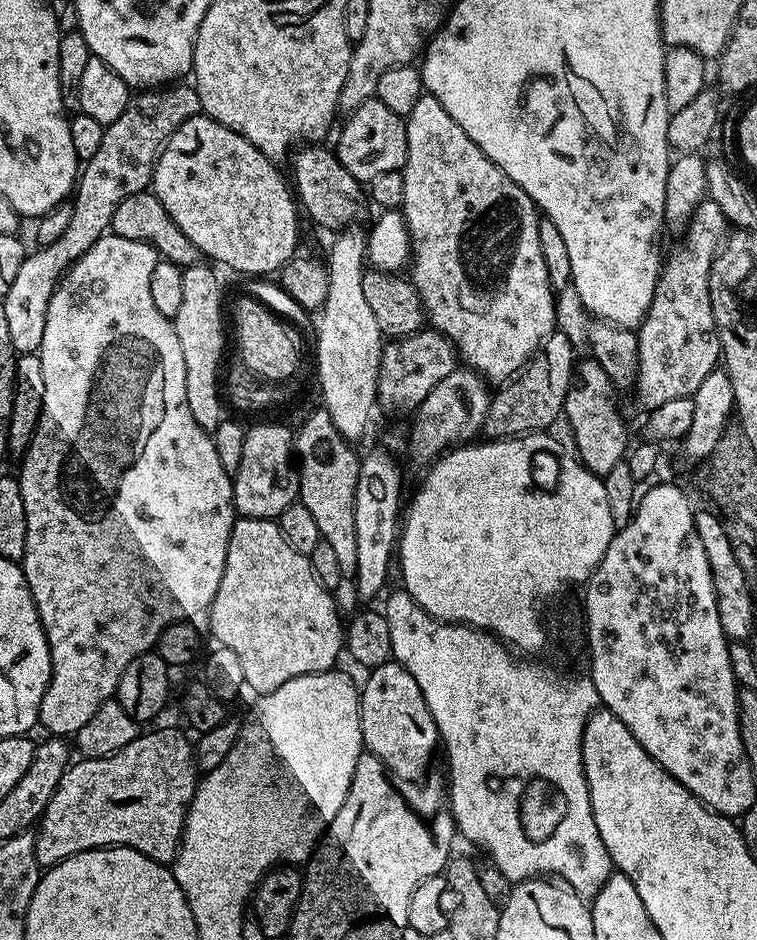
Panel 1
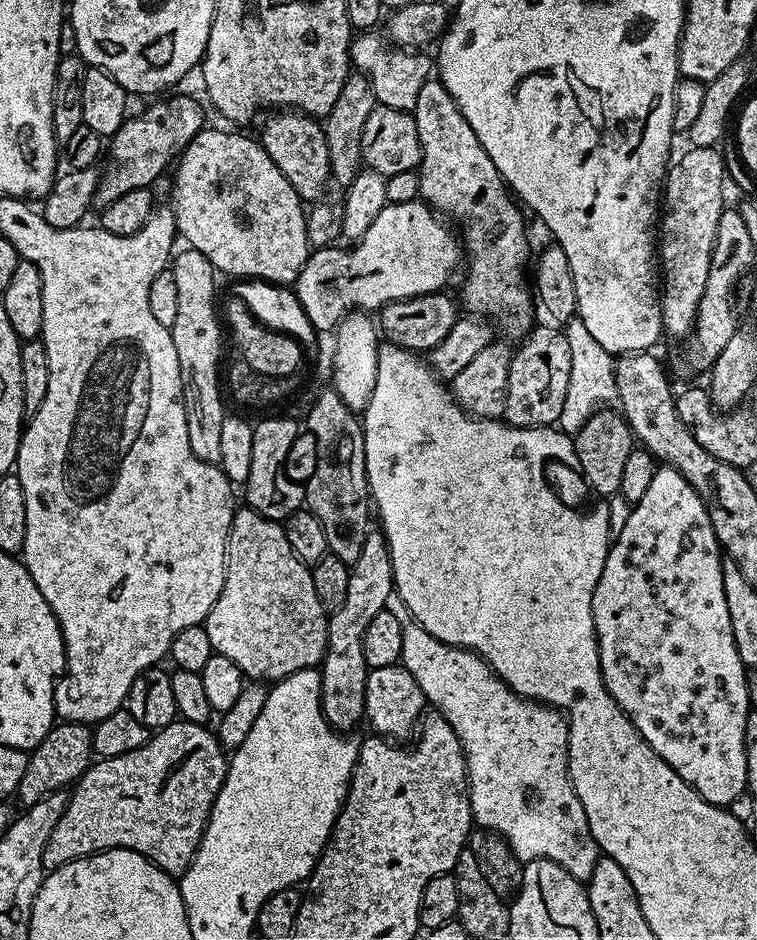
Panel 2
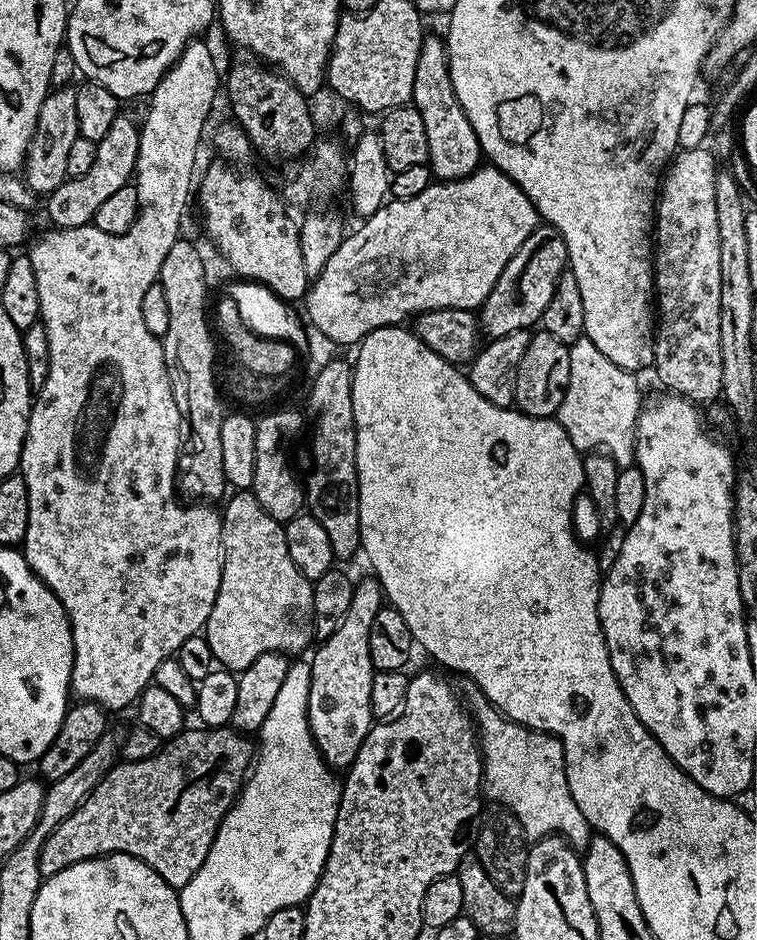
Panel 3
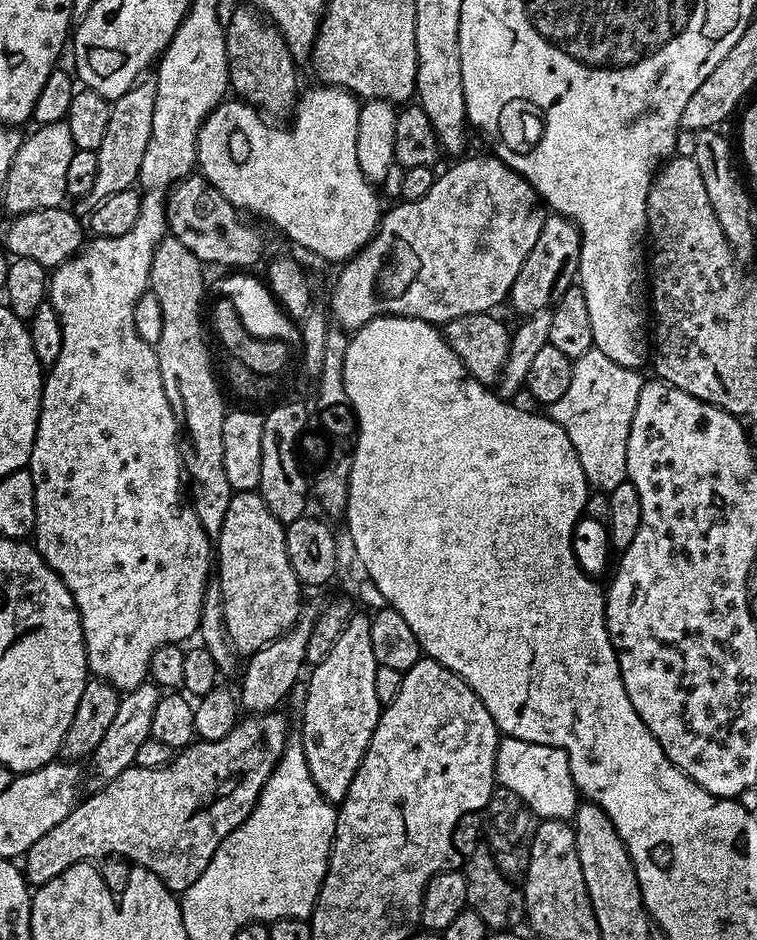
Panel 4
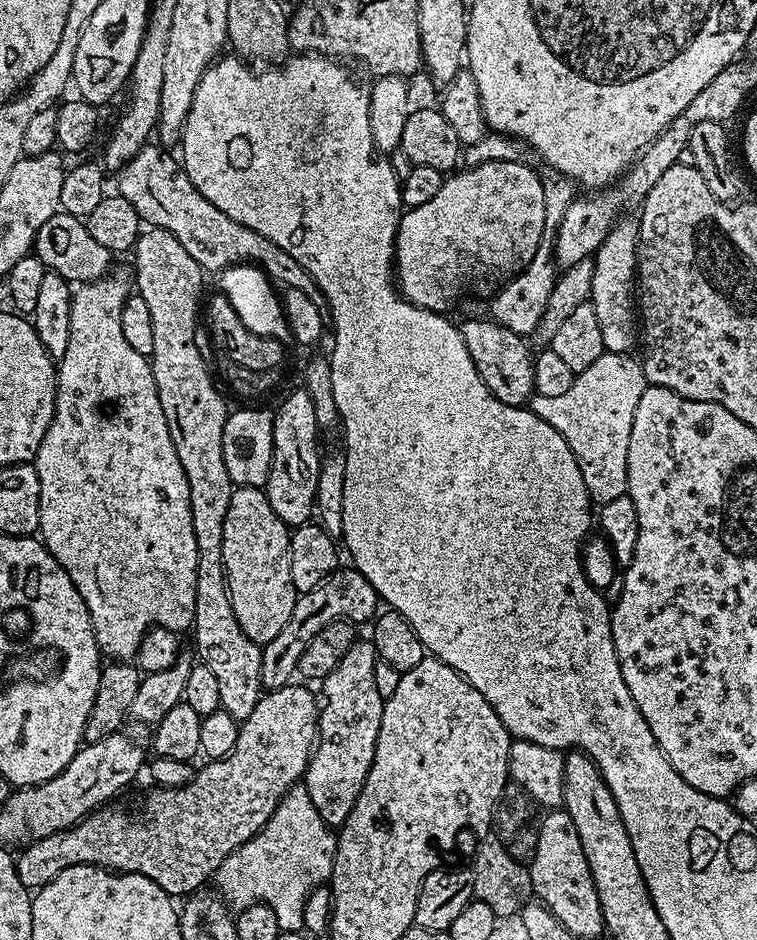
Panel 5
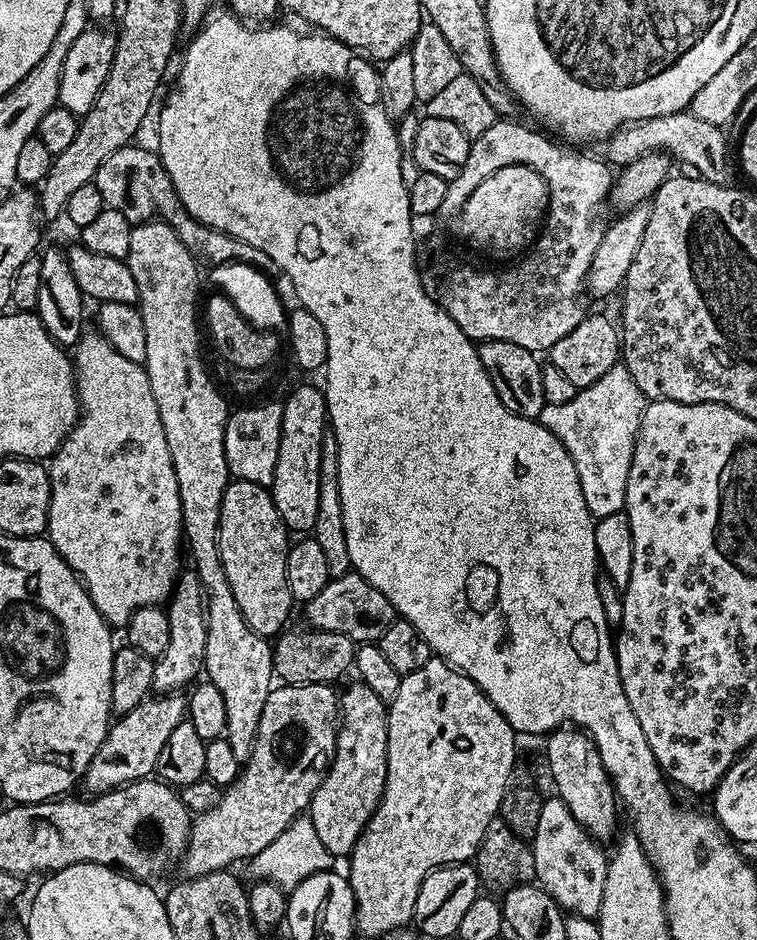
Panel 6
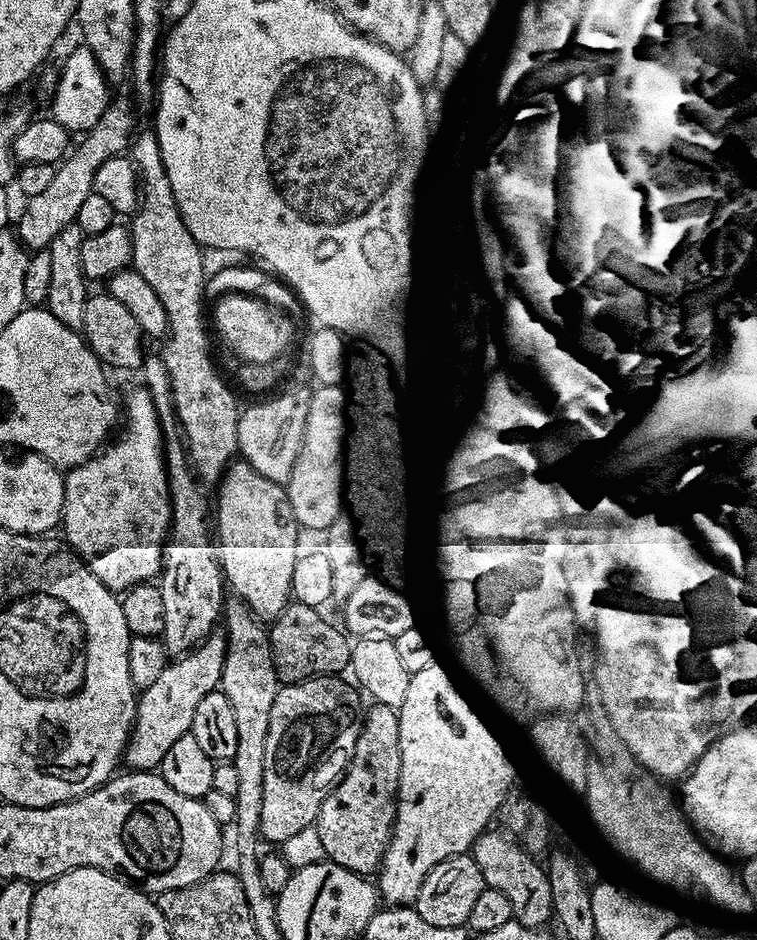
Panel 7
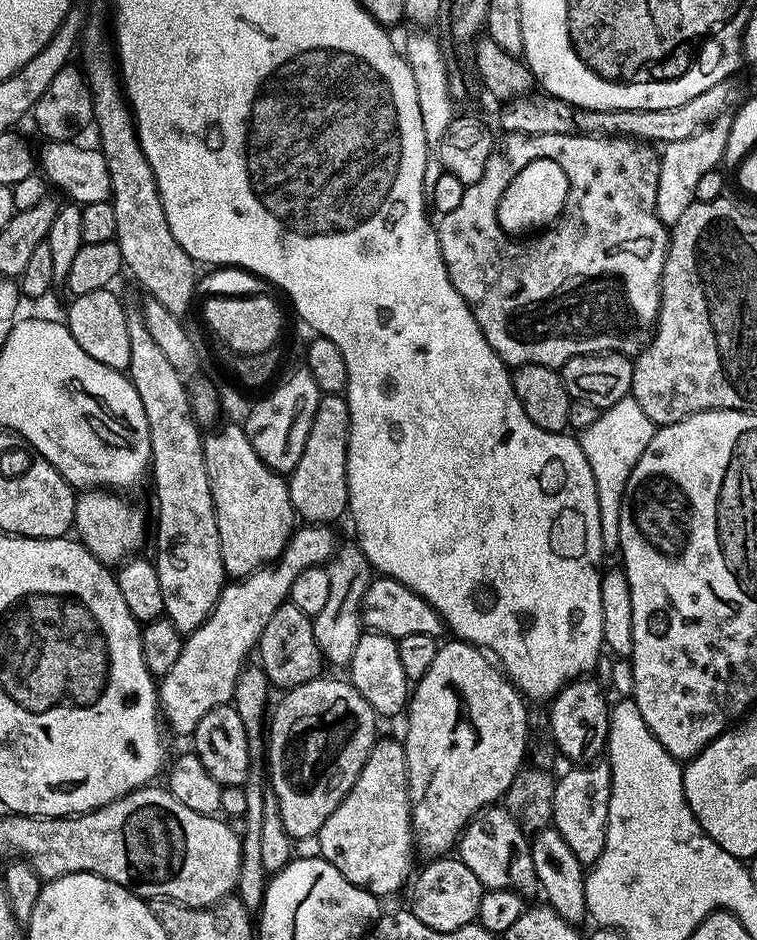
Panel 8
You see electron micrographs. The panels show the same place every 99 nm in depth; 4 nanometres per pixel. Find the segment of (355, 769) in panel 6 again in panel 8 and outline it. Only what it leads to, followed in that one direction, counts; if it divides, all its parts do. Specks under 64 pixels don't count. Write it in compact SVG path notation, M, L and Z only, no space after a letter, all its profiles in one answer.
M377 739L366 758L366 766L362 766L362 774L358 774L358 782L342 798L338 810L322 822L320 838L320 856L329 860L340 873L354 886L374 894L378 898L392 896L400 887L409 883L413 875L412 852L414 853L414 833L412 831L412 807L408 801L408 767L406 766L406 750L399 739Z

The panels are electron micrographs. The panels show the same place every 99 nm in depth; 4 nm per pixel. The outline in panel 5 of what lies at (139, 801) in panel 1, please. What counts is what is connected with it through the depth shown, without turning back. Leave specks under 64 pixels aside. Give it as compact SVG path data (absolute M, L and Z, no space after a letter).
M293 682L287 684L285 688L273 688L265 691L260 697L258 706L254 706L254 714L250 714L250 718L246 718L240 724L240 733L238 734L238 742L236 749L230 754L223 756L221 760L208 760L205 768L202 767L197 771L195 778L188 784L183 784L181 788L162 788L153 787L153 792L148 792L141 802L140 808L136 808L131 812L128 808L112 808L116 806L105 806L97 811L90 813L70 828L64 828L61 832L55 832L49 836L44 836L41 840L33 840L23 849L21 856L15 857L16 869L18 870L18 878L22 878L22 886L26 886L30 890L39 890L49 884L58 874L62 874L62 870L66 870L70 866L78 866L79 864L94 864L101 868L115 870L117 873L137 872L146 878L150 878L154 882L158 882L158 886L162 886L162 890L166 890L169 896L173 898L184 898L189 894L195 893L204 883L211 881L215 877L216 872L222 866L222 862L226 859L234 849L245 844L250 838L254 838L266 826L266 822L270 818L270 814L274 814L274 810L278 806L278 802L295 784L301 783L304 778L304 772L308 769L308 759L312 756L312 750L316 746L318 739L318 729L320 726L320 704L318 696L311 692L303 683Z

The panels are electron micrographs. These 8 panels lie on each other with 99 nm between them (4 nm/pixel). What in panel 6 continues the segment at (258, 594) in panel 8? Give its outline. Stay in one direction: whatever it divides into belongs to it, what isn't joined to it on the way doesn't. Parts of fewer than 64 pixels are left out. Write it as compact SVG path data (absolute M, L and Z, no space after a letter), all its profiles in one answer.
M160 694L134 706L134 710L119 717L109 727L98 754L94 754L90 766L82 777L83 787L88 787L89 793L99 794L120 788L123 784L135 780L149 779L155 773L158 754L162 754L162 746L166 746L174 726L178 726L185 719L186 700L180 694Z

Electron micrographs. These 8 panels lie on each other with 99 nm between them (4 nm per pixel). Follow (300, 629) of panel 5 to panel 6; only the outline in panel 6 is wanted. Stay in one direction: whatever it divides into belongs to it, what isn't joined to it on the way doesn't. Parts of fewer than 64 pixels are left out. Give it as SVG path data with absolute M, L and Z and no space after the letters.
M349 570L344 576L331 577L317 596L303 605L302 612L313 629L346 634L353 642L378 642L398 619L397 610L386 594L370 586L370 582L354 570Z

